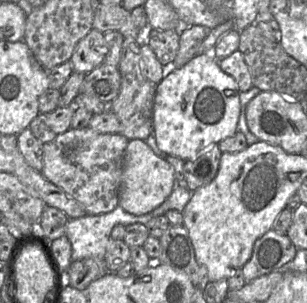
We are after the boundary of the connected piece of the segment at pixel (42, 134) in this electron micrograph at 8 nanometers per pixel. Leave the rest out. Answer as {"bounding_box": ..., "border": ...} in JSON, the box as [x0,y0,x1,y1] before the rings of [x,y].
{"bounding_box":[28,106,73,144],"border":[[[73,106],[57,107],[52,112],[39,114],[30,122],[28,128],[44,144],[71,128],[73,114]]]}

